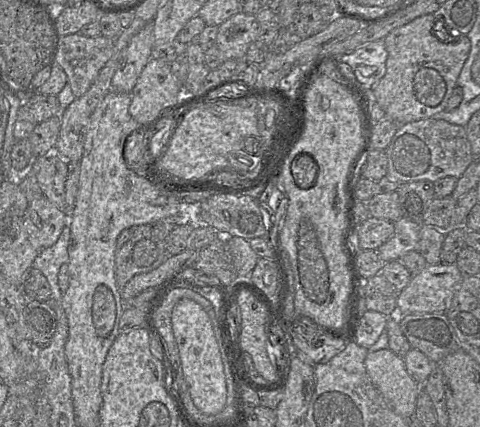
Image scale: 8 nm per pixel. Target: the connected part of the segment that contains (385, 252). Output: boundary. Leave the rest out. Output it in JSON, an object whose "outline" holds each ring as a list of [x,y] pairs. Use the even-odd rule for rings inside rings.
{"outline":[[[406,218],[394,222],[394,234],[383,245],[376,249],[378,257],[383,262],[398,260],[409,251],[415,251],[419,241],[421,224]]]}

